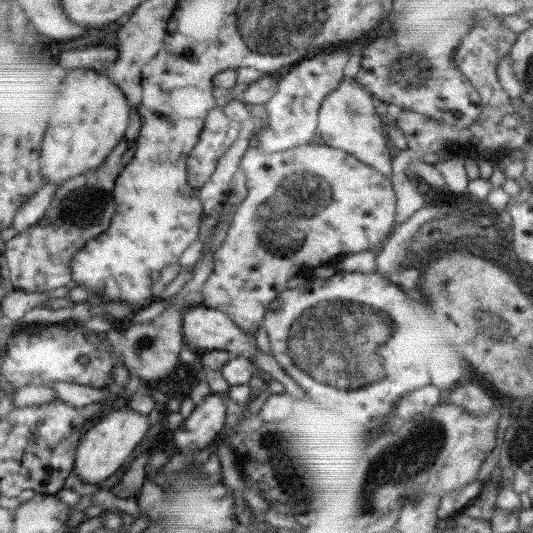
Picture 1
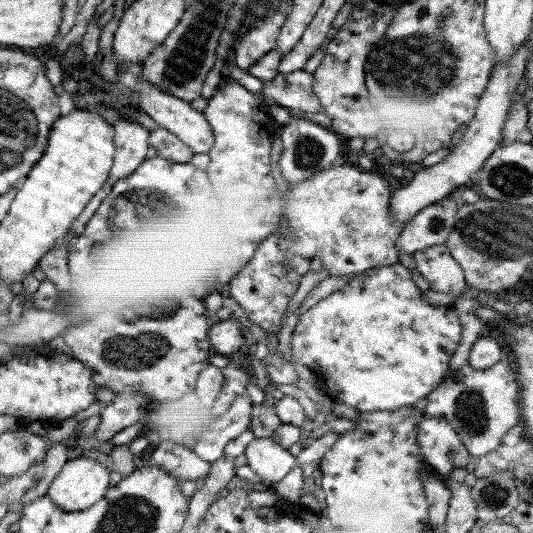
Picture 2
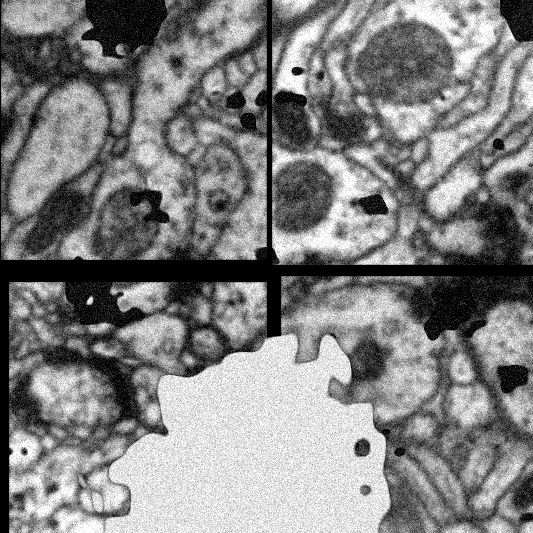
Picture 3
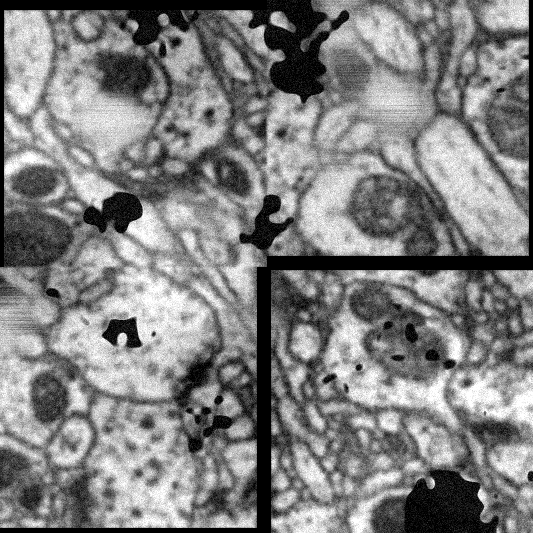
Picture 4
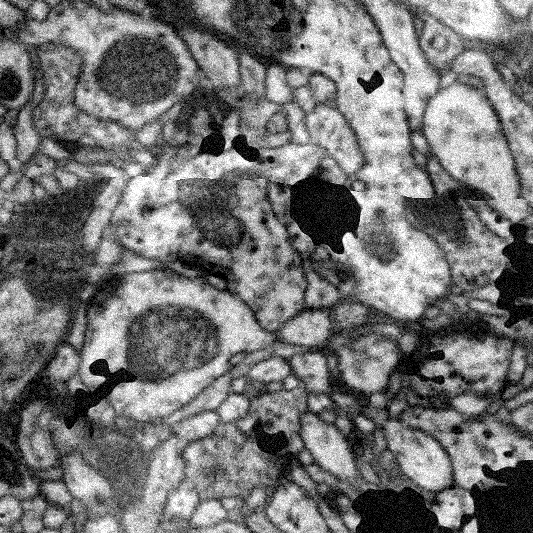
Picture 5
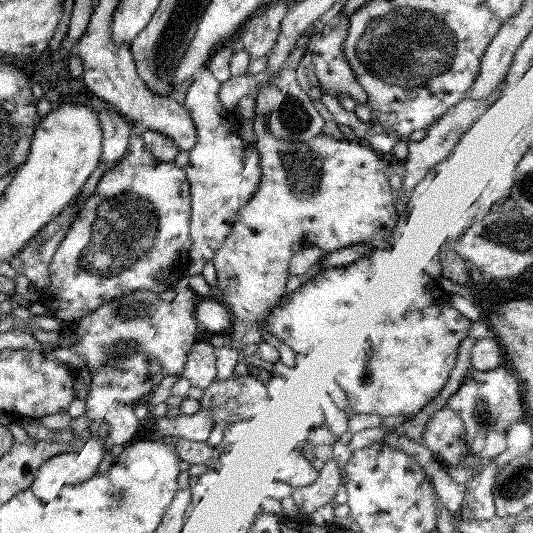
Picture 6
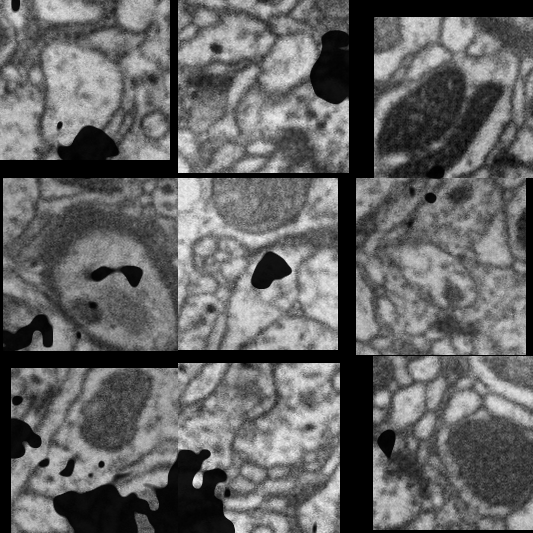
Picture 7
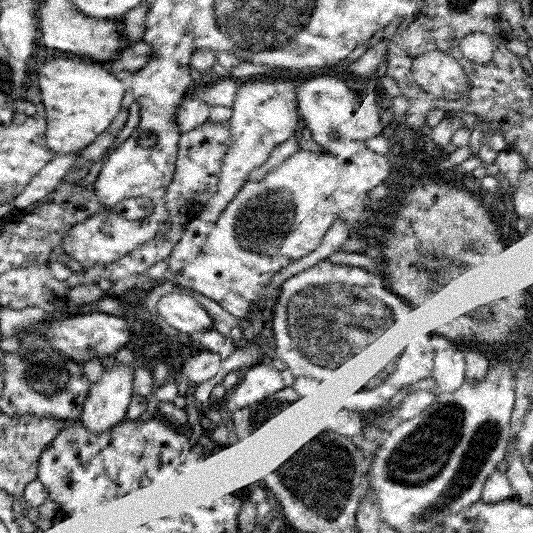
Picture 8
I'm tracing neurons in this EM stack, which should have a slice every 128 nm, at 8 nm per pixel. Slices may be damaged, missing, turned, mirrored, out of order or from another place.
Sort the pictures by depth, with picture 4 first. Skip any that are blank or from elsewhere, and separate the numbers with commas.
4, 2, 6, 3, 5, 1, 7, 8

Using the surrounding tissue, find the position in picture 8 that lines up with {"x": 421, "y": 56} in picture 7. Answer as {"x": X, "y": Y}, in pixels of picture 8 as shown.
{"x": 415, "y": 398}

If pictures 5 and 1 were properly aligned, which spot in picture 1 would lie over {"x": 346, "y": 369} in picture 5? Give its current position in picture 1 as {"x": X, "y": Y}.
{"x": 170, "y": 371}

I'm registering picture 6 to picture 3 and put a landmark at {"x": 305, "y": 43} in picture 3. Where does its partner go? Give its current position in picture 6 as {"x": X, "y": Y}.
{"x": 286, "y": 42}

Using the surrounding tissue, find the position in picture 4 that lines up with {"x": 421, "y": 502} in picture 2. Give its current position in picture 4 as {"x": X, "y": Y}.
{"x": 101, "y": 497}

